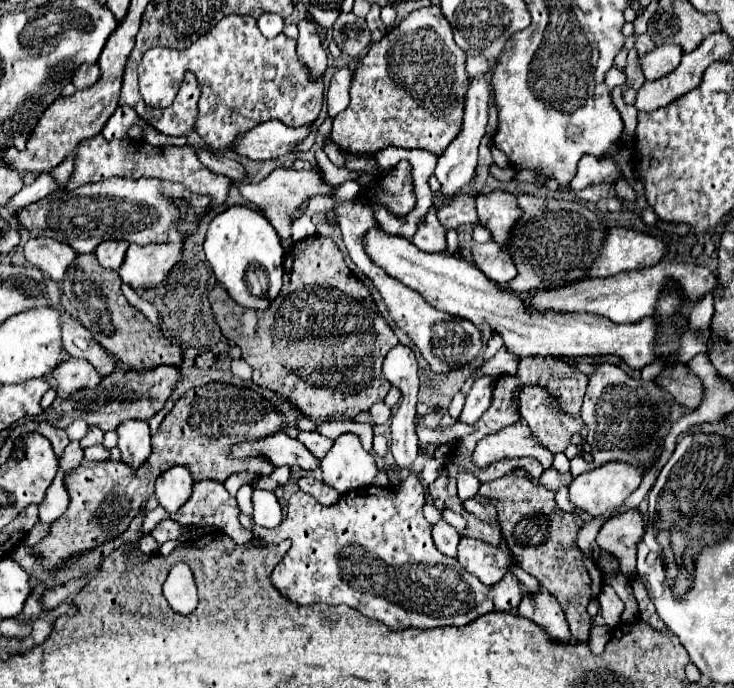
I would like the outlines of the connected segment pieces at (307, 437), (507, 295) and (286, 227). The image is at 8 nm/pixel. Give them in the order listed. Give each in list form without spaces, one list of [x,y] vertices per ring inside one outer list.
[[[300,432],[298,440],[310,450],[310,454],[318,460],[322,460],[326,456],[326,452],[332,448],[332,440],[318,434],[318,432]]]
[[[372,228],[364,236],[364,250],[376,266],[380,266],[388,276],[396,278],[404,286],[420,292],[430,306],[434,306],[442,312],[450,312],[452,316],[462,316],[462,318],[474,322],[476,326],[488,324],[492,330],[496,330],[504,338],[506,350],[512,354],[518,354],[520,358],[524,358],[524,356],[596,356],[596,354],[608,356],[608,354],[612,354],[612,356],[622,358],[630,368],[636,368],[636,370],[642,370],[646,364],[652,364],[656,360],[656,356],[652,354],[652,346],[654,346],[654,338],[656,338],[656,320],[650,316],[642,318],[634,324],[614,324],[612,320],[606,320],[604,316],[588,314],[588,312],[556,312],[556,310],[530,312],[528,304],[524,302],[522,296],[518,296],[510,290],[502,290],[498,284],[494,284],[482,270],[478,270],[468,260],[456,258],[456,256],[446,256],[446,254],[422,252],[410,240],[406,240],[402,236],[392,236],[392,234],[384,232],[382,228]]]
[[[314,166],[312,170],[292,170],[292,168],[286,170],[286,168],[278,168],[266,180],[258,182],[258,184],[232,183],[231,187],[236,187],[240,190],[240,194],[248,202],[254,202],[258,208],[262,208],[266,218],[270,220],[270,224],[276,228],[278,236],[284,238],[284,240],[290,240],[290,220],[288,220],[290,212],[300,208],[300,204],[304,200],[310,200],[310,198],[314,198],[318,194],[332,196],[332,192],[334,192],[334,186],[330,186],[330,184],[326,184],[322,180],[322,172],[320,172],[318,166]]]

